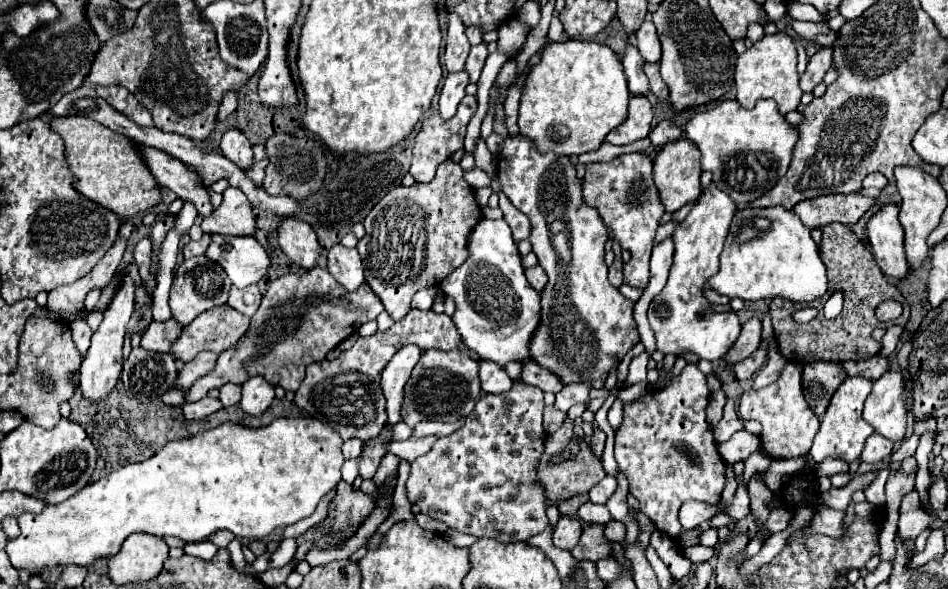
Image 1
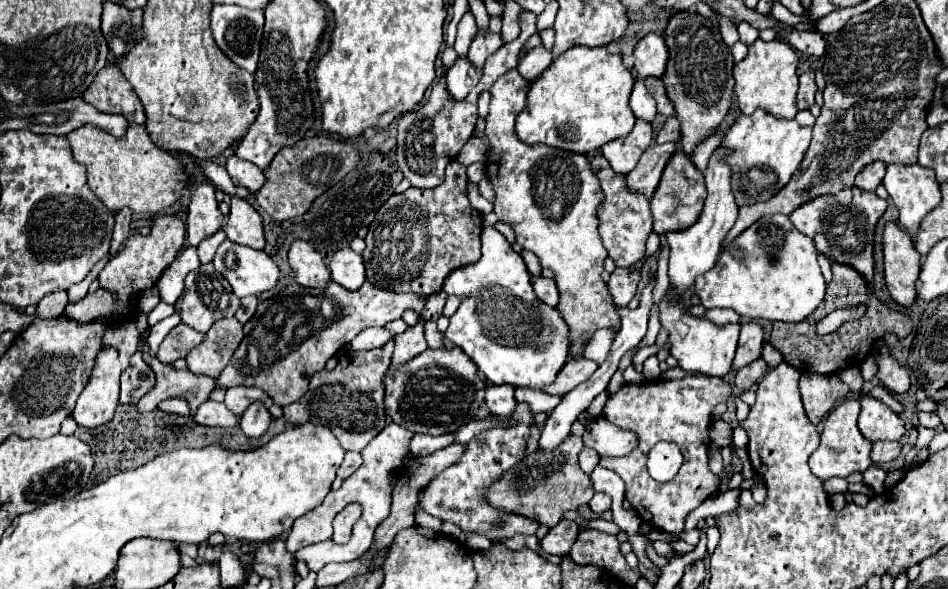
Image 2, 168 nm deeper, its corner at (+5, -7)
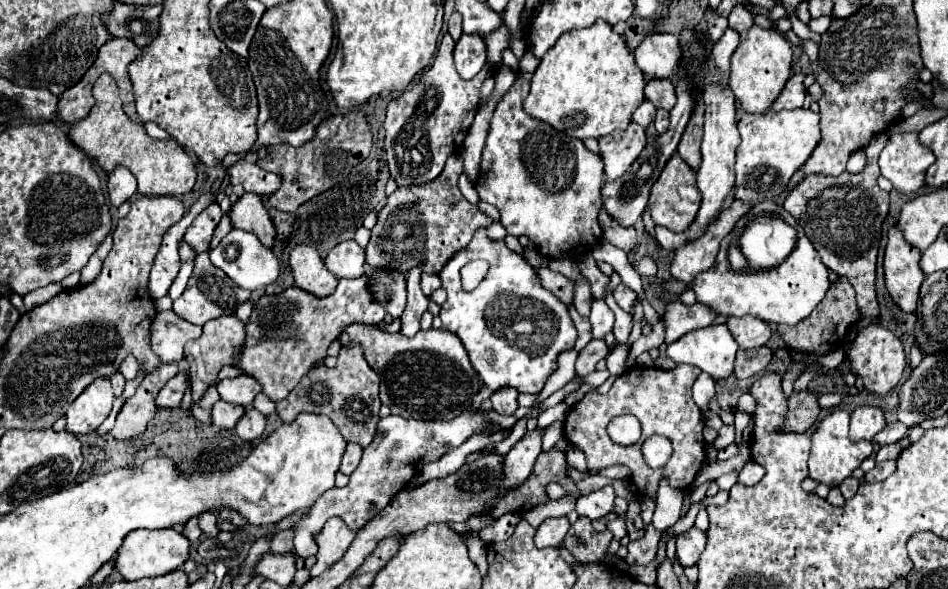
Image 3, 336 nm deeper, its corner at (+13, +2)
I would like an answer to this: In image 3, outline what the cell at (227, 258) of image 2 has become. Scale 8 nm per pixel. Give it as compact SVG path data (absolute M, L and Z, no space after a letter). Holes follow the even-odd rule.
M233 228L233 230L219 242L219 246L209 252L209 256L211 256L213 266L221 268L233 282L237 282L237 286L241 286L241 288L245 288L245 290L265 288L265 286L269 286L271 282L275 282L277 276L279 276L279 262L277 262L275 254L273 254L269 248L265 248L265 246L259 242L259 238L257 238L255 234L251 234L251 232L241 232L241 230L237 230L237 228ZM229 246L237 246L237 256L231 258L231 260L227 258L227 248L229 248Z

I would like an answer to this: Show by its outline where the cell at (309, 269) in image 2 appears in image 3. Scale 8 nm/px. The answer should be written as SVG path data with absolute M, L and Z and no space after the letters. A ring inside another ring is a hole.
M295 246L289 262L297 288L317 298L325 298L337 288L337 278L325 268L323 258L317 254L317 250L313 250L313 246Z

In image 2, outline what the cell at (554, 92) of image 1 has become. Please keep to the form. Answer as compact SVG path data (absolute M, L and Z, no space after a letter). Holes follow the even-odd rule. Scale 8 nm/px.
M573 47L531 83L527 107L517 117L517 135L527 145L543 143L591 155L601 145L631 133L635 125L635 115L629 107L631 89L633 73L623 65L621 55L609 53L605 47Z

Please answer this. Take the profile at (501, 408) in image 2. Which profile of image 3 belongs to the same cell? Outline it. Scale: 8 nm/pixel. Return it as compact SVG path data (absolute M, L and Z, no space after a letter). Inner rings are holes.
M499 390L497 394L491 396L491 402L493 402L493 410L497 414L505 414L505 416L511 416L519 404L517 404L517 390Z

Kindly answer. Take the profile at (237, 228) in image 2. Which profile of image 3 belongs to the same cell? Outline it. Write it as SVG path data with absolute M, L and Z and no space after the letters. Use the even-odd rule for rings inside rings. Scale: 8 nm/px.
M243 194L243 196L233 204L229 216L231 216L231 222L233 222L235 228L257 234L257 238L259 238L267 248L271 248L271 246L275 244L277 232L275 232L275 226L273 226L273 222L271 222L271 218L269 218L267 208L263 206L261 196Z

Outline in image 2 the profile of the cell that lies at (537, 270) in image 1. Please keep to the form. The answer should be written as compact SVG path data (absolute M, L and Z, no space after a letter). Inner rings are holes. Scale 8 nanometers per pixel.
M535 277L535 279L533 279L533 291L535 291L535 295L537 295L543 303L547 303L547 305L551 305L551 307L555 307L557 301L559 301L557 287L555 287L553 279Z

